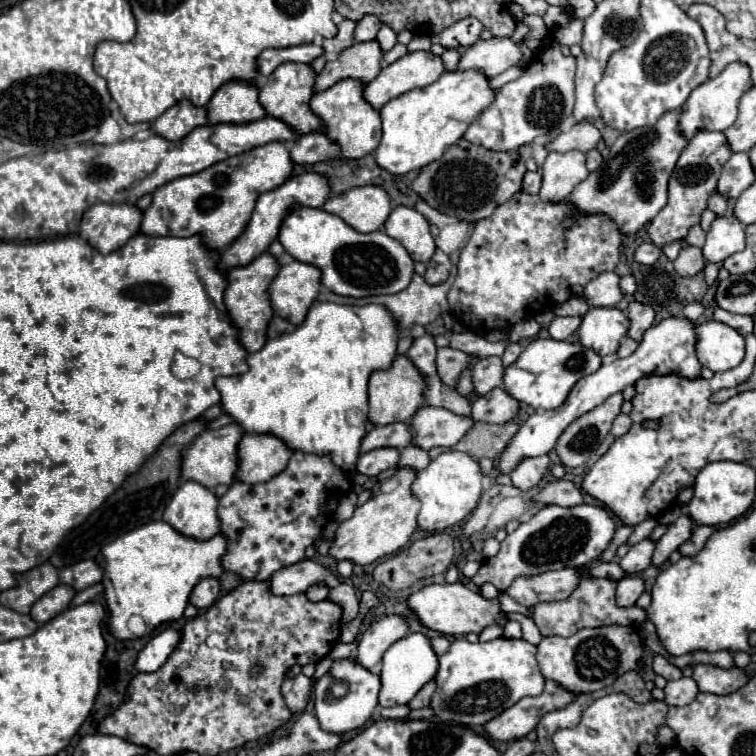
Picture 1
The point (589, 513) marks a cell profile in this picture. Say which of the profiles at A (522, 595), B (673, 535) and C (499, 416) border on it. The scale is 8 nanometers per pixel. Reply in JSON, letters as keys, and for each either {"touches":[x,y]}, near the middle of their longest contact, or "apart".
{"A":{"touches":[540,572]},"B":"apart","C":"apart"}

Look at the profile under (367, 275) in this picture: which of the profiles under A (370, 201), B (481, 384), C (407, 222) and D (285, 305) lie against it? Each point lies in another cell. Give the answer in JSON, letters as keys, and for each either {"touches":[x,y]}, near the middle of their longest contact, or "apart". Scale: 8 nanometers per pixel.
{"A":{"touches":[349,224]},"B":"apart","C":{"touches":[400,243]},"D":{"touches":[310,264]}}

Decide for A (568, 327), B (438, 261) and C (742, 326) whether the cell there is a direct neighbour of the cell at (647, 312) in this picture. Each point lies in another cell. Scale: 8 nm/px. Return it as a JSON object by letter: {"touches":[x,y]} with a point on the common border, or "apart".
{"A":"apart","B":"apart","C":"apart"}

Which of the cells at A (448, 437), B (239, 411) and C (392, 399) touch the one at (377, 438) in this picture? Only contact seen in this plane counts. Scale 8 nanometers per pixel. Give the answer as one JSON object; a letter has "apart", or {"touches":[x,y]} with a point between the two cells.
{"A":{"touches":[412,431]},"B":{"touches":[361,440]},"C":{"touches":[391,422]}}

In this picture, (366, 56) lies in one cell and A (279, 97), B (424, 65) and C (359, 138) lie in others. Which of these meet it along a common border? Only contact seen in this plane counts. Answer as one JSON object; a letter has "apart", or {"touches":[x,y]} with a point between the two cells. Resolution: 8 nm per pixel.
{"A":{"touches":[314,83]},"B":{"touches":[375,77]},"C":{"touches":[341,80]}}

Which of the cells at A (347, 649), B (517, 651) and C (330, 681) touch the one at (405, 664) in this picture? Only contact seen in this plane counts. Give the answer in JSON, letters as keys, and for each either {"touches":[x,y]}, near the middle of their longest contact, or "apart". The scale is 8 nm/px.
{"A":"apart","B":{"touches":[437,668]},"C":{"touches":[379,690]}}

